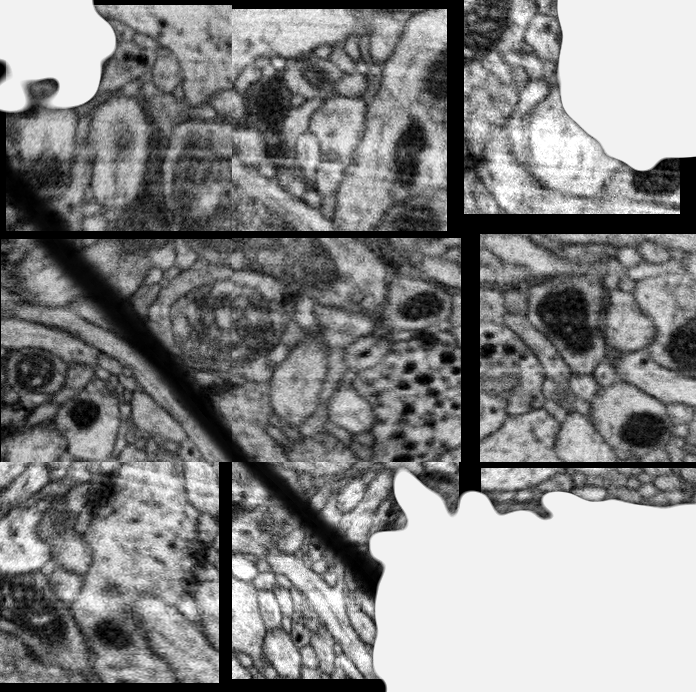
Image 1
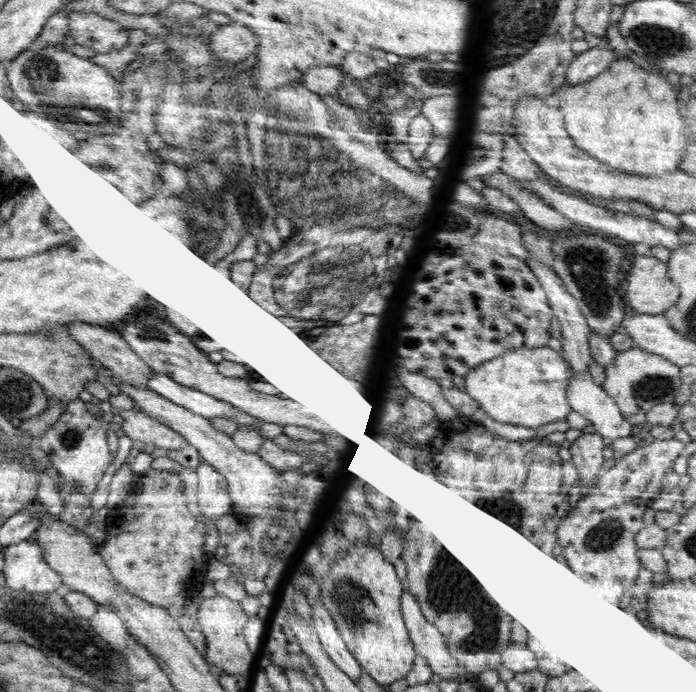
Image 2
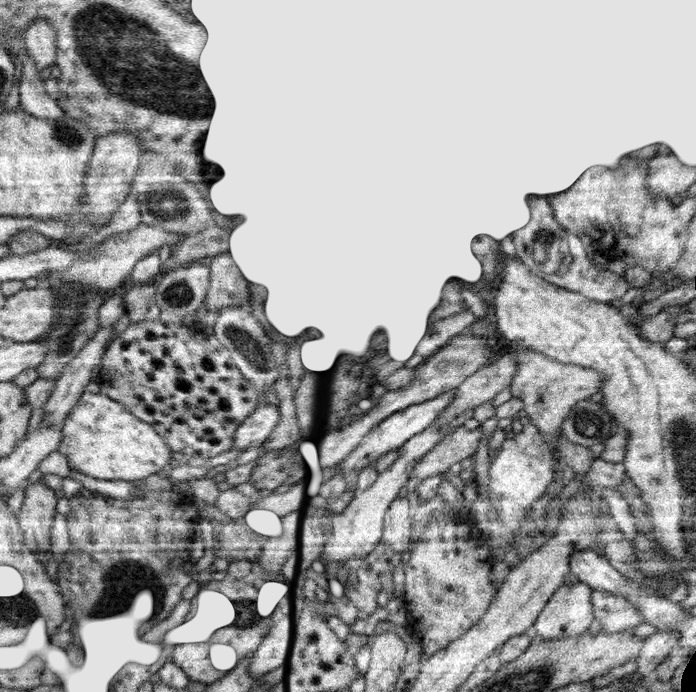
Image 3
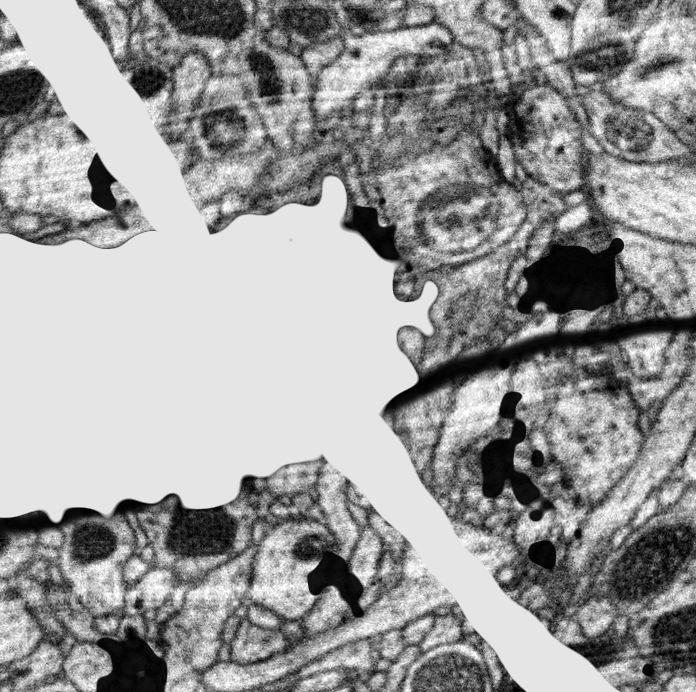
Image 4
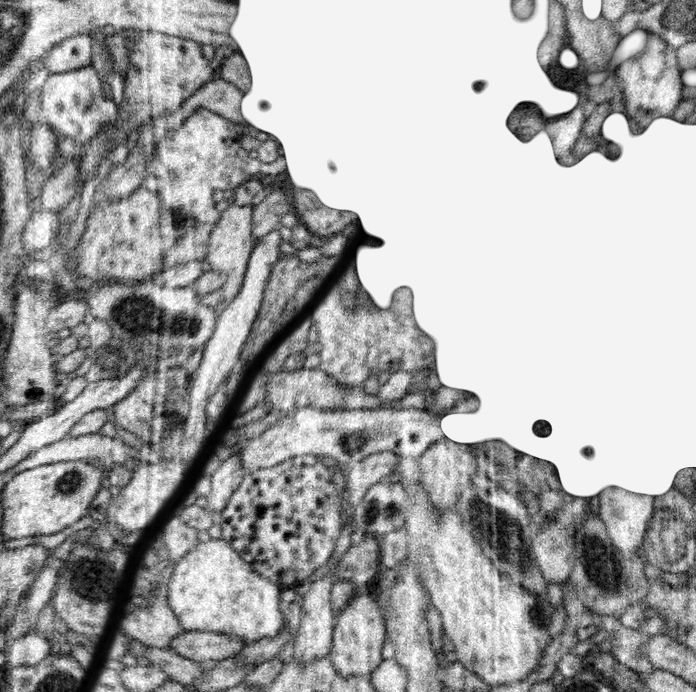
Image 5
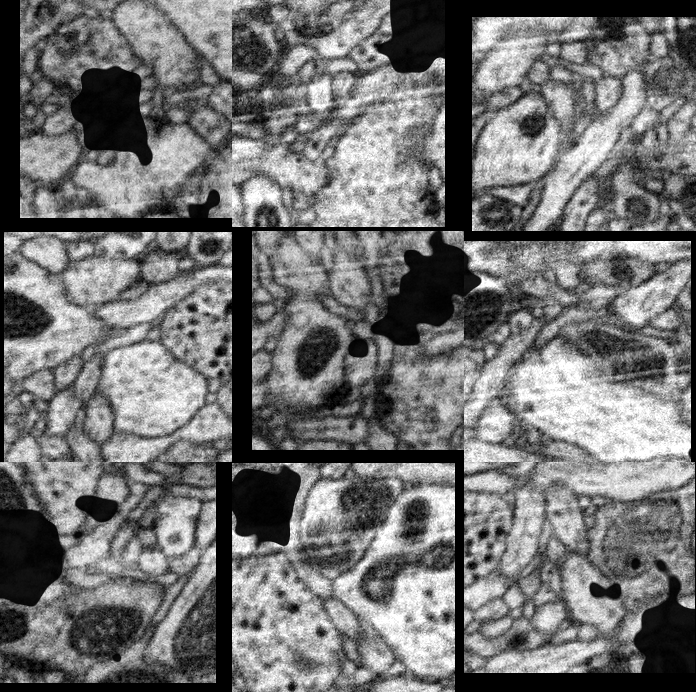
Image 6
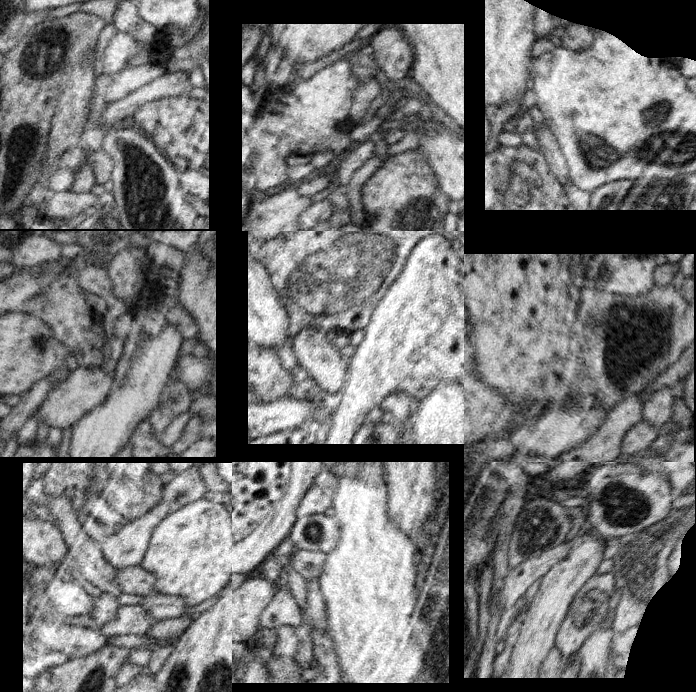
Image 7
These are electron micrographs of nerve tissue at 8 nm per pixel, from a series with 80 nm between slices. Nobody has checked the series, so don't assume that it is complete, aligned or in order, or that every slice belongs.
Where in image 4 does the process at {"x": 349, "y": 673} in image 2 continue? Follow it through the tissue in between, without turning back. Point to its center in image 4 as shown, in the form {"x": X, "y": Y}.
{"x": 365, "y": 563}

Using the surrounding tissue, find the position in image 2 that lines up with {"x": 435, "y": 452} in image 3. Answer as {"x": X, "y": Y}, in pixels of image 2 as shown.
{"x": 172, "y": 432}

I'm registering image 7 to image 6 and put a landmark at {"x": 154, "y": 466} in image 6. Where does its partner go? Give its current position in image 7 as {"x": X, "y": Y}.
{"x": 249, "y": 72}

